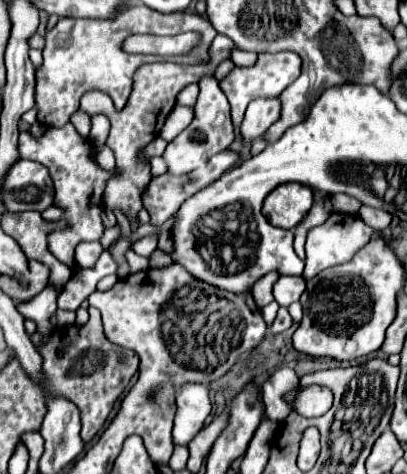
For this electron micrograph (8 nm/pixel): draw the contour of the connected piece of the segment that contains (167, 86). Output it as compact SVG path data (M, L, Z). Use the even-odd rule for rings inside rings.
M217 34L211 48L209 48L209 62L205 64L195 64L195 66L187 66L187 64L175 64L175 62L153 62L153 64L143 64L141 68L137 68L135 72L135 82L133 82L133 94L127 102L127 106L117 112L115 106L112 104L111 98L99 91L89 90L87 94L83 94L81 98L81 110L87 112L89 116L95 116L95 114L105 114L109 116L111 120L111 132L109 132L109 138L107 138L107 146L115 152L115 158L117 158L117 170L119 174L113 176L109 182L107 182L107 188L105 188L105 206L109 210L121 210L125 214L125 218L129 220L131 224L131 230L135 232L137 226L139 226L139 220L137 220L137 214L139 210L143 208L143 202L141 202L141 196L151 180L151 172L149 172L149 162L139 162L137 154L143 146L147 146L161 130L167 114L171 112L171 108L175 106L175 96L179 94L181 88L185 88L187 84L191 82L199 82L199 74L213 74L217 64L225 58L229 58L229 52L235 44L223 36L223 34Z

